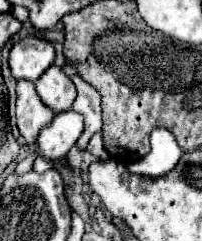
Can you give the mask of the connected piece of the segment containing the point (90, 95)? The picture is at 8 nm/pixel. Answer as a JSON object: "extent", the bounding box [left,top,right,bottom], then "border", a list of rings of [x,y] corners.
{"extent":[73,74,101,150],"border":[[[77,74],[73,76],[73,84],[77,86],[77,98],[73,102],[73,110],[83,114],[85,118],[85,130],[77,140],[77,148],[85,150],[91,136],[101,130],[101,96],[93,86],[89,86]]]}

